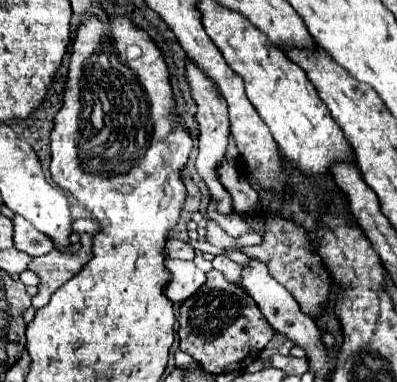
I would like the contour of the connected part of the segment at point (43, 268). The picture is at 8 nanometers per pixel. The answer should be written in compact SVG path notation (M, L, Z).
M50 252L50 254L44 254L44 256L32 258L30 270L40 276L38 296L32 298L32 306L42 308L44 304L48 304L52 292L58 290L72 276L76 276L78 270L88 262L88 258L90 256L82 256L80 252L76 252L76 254Z

